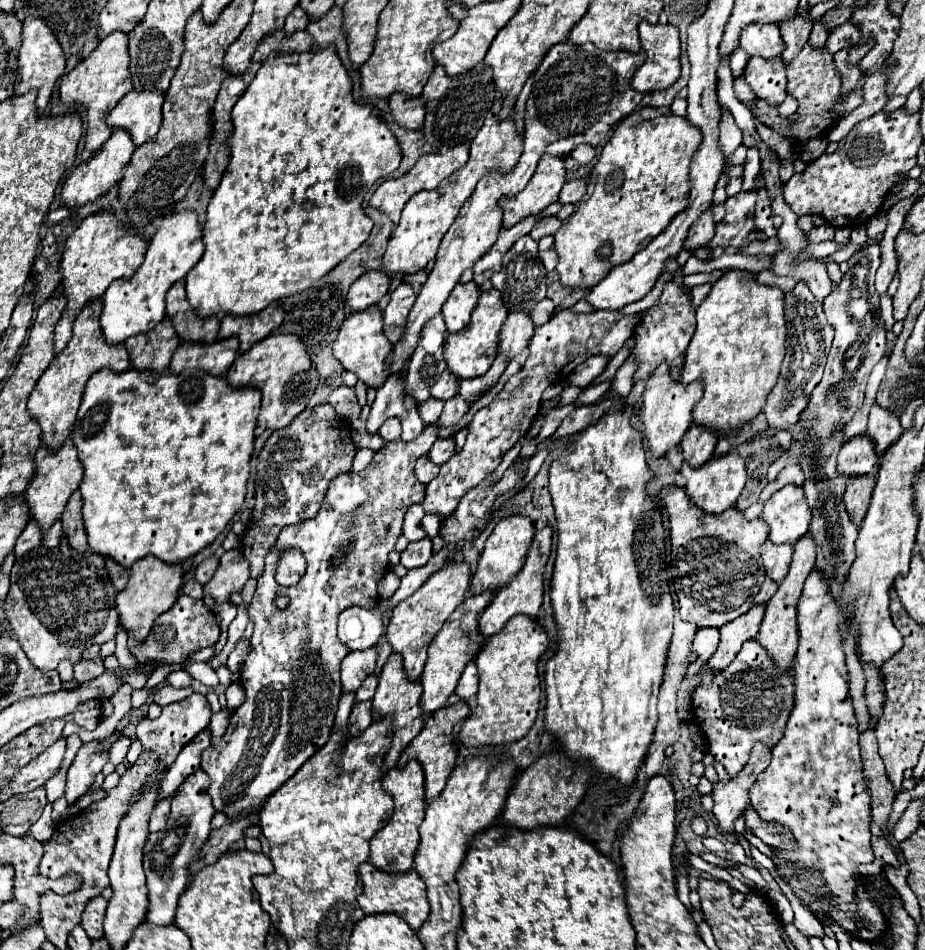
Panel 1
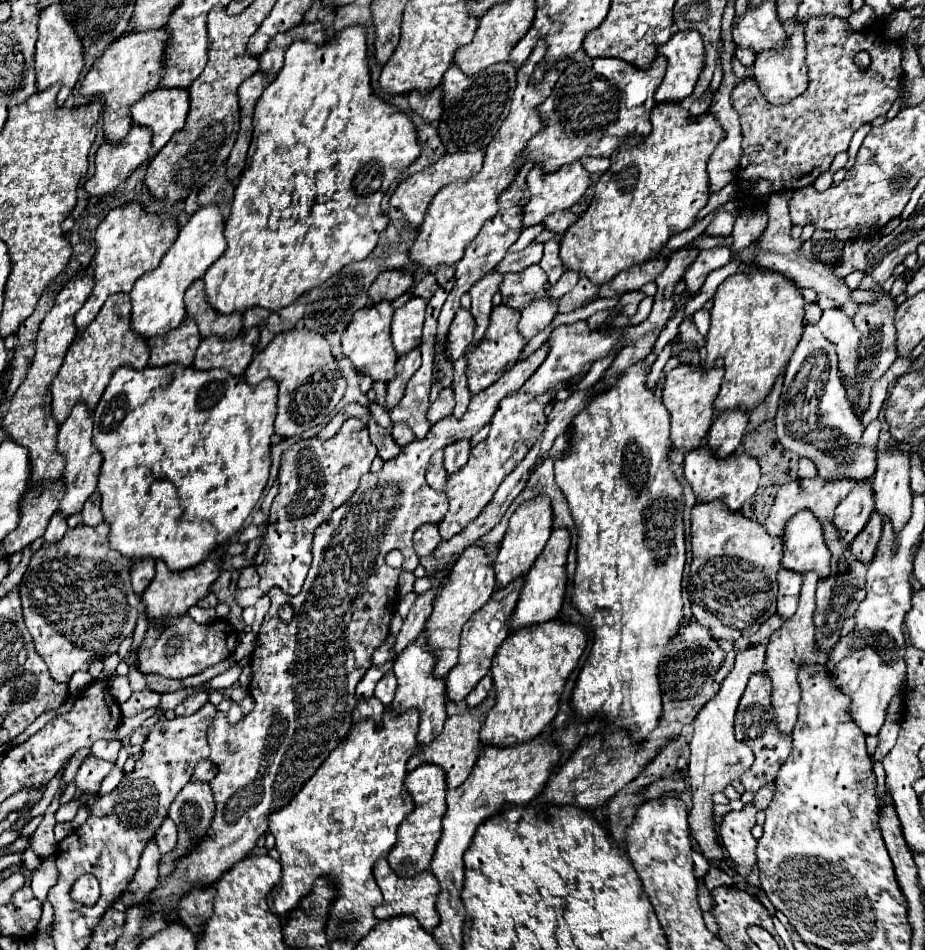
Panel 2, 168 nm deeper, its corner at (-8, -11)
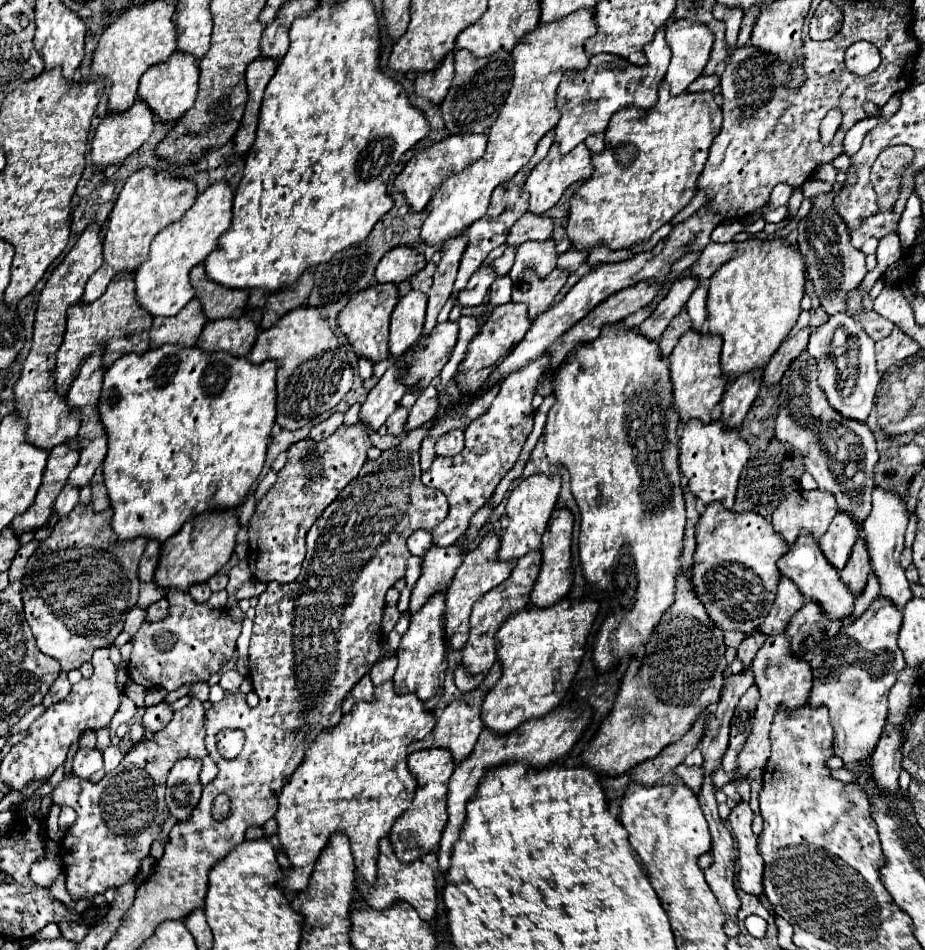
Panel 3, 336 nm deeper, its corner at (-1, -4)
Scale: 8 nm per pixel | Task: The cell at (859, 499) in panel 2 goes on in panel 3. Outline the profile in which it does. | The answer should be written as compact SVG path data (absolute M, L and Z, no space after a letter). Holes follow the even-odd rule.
M838 512L838 516L832 520L828 532L818 540L818 546L824 554L824 558L840 572L852 552L854 542L858 540L858 524L844 512Z

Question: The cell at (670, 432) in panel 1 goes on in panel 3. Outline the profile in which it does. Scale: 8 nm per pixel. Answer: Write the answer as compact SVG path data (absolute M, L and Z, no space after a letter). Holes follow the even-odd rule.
M688 330L678 340L674 352L670 354L670 374L672 374L672 384L674 384L674 408L680 412L682 422L698 418L698 420L702 420L702 424L708 424L712 408L722 400L728 378L722 374L720 350L722 350L720 336L710 336L710 334L700 334L700 332Z

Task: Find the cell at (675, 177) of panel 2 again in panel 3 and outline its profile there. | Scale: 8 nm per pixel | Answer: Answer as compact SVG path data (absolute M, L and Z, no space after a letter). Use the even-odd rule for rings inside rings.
M666 82L660 84L660 98L656 102L654 108L650 108L650 112L638 112L636 108L622 108L614 114L614 120L610 120L610 128L606 128L606 150L600 152L600 154L594 154L592 156L592 164L596 168L596 172L590 176L590 180L586 180L584 184L580 184L572 198L570 198L570 214L568 214L568 226L566 226L566 232L568 232L568 238L572 240L572 246L578 248L578 250L590 250L594 248L596 244L604 244L608 246L610 250L620 250L620 248L630 248L632 244L638 244L642 240L648 240L660 226L668 224L696 194L696 182L698 182L698 176L706 164L706 158L708 158L708 150L710 150L710 144L712 140L718 136L722 128L722 110L720 106L716 104L716 96L714 92L682 92L678 96L672 96L670 94L670 88L666 88Z

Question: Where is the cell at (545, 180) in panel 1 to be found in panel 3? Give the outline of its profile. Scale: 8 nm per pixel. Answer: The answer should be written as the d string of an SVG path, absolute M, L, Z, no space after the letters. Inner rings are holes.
M552 144L548 156L538 166L534 166L528 180L524 182L524 192L530 194L530 212L532 214L544 214L546 210L550 210L560 200L560 196L564 194L564 190L570 184L590 178L592 172L594 172L594 166L592 166L590 158L592 156L590 156L590 150L586 148L586 144L578 144L578 148L574 148L566 156L562 156L558 152L558 144Z

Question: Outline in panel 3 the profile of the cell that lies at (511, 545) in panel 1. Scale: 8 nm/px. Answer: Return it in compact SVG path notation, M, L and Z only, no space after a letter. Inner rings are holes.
M534 474L524 478L508 496L506 502L506 514L508 514L508 526L502 532L502 546L500 546L500 560L510 560L516 562L524 554L540 548L542 544L542 534L546 532L550 514L556 506L558 492L560 492L560 482L562 478L558 474L554 476L544 476L544 474Z

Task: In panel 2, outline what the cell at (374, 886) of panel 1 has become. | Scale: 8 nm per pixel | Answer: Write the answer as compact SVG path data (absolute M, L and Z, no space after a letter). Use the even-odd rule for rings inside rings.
M383 857L383 859L379 859L375 863L373 875L377 879L377 885L379 885L381 893L383 893L383 903L379 907L375 907L375 911L373 911L377 919L397 917L397 915L411 915L411 917L415 917L421 923L421 927L427 933L431 933L433 927L439 925L439 915L435 911L435 899L437 899L437 893L439 893L439 883L437 883L437 879L435 879L435 875L431 871L423 871L423 873L419 873L415 877L403 879L403 877L397 877L391 871L387 859Z

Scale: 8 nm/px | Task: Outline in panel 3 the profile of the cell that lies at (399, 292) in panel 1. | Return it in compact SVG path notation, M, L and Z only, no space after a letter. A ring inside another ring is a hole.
M412 290L404 298L400 298L390 322L390 356L402 356L410 346L418 342L424 328L426 302L428 296L418 290Z

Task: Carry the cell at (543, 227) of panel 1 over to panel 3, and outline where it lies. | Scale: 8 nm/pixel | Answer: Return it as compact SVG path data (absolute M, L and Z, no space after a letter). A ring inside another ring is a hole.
M490 266L474 272L474 276L468 280L466 288L462 288L462 292L458 292L458 304L462 308L466 306L480 306L486 298L486 292L490 288L490 284L496 280L496 274L492 272Z

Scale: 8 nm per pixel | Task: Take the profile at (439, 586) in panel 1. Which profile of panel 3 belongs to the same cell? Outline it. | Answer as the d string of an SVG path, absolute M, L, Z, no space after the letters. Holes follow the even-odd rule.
M488 532L484 536L484 540L478 544L476 550L468 552L464 556L464 562L460 564L460 568L456 570L456 576L452 580L452 584L448 586L446 592L446 638L450 642L450 646L454 648L464 648L466 640L468 640L468 632L470 632L470 612L472 612L472 604L482 598L488 590L496 588L498 584L502 584L510 574L514 564L502 564L502 560L498 560L498 548L500 548L500 536L496 532Z

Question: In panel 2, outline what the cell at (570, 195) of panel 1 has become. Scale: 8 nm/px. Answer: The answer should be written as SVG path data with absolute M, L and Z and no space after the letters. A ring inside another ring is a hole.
M567 211L567 213L557 213L557 215L549 215L549 219L545 219L545 227L549 231L555 231L555 233L565 233L567 227L571 223L575 223L579 219L579 215Z

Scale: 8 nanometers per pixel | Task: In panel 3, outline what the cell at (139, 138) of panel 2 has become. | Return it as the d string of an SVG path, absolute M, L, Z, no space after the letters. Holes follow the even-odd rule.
M136 98L136 104L132 104L126 112L110 112L96 128L94 140L92 140L92 162L98 168L106 168L112 164L122 164L132 152L136 152L152 134L154 130L154 112L150 106L142 100Z

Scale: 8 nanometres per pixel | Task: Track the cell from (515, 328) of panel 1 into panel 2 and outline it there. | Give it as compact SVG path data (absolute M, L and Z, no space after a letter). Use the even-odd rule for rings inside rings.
M537 299L537 301L533 301L529 307L525 307L521 311L519 333L527 341L531 341L539 331L543 331L545 327L551 325L555 313L557 313L557 303L553 303L549 299Z

